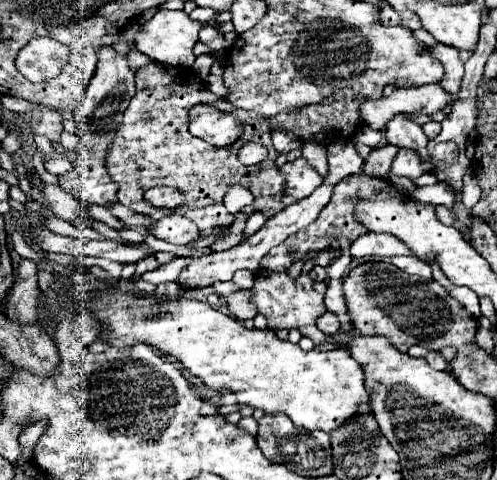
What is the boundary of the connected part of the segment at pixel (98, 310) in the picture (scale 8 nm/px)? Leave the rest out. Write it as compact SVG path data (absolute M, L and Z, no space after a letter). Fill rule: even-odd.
M107 292L99 298L97 306L87 306L89 312L99 320L101 326L109 326L111 330L111 346L131 346L137 342L147 342L159 348L165 354L175 356L183 368L187 368L193 376L201 378L209 388L221 390L229 388L237 394L239 404L249 404L253 408L261 408L265 414L287 414L295 426L305 430L323 430L333 434L339 426L349 420L355 420L361 414L361 406L371 406L369 394L363 380L361 366L349 356L345 350L301 350L299 344L291 344L289 340L279 340L273 330L247 330L239 320L229 314L223 314L211 308L205 302L181 298L179 302L153 302L147 296L137 296L131 292ZM161 314L159 320L151 320L151 316Z

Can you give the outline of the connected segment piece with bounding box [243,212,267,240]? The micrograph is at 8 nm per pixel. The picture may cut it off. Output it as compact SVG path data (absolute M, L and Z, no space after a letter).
M261 212L251 214L246 220L245 236L243 236L243 240L257 232L266 220L267 218Z

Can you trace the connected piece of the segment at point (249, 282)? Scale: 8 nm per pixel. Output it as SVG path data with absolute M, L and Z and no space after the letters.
M237 270L235 276L231 278L231 282L235 286L239 286L241 289L251 289L254 284L255 276L253 272L248 272L247 270Z

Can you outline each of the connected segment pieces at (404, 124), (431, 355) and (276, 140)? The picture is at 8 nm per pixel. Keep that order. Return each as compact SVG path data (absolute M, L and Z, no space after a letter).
M397 114L387 122L387 132L385 138L389 144L395 144L399 148L413 148L421 154L423 158L423 170L431 172L433 164L429 164L429 154L427 154L427 138L421 130L419 124L409 120L405 114Z
M429 350L429 352L425 354L425 358L427 358L427 362L429 362L435 370L445 370L445 368L447 368L447 360L441 356L439 350Z
M273 130L271 132L272 143L279 154L287 154L291 150L301 148L301 140L295 134L289 132L281 132L281 130Z

